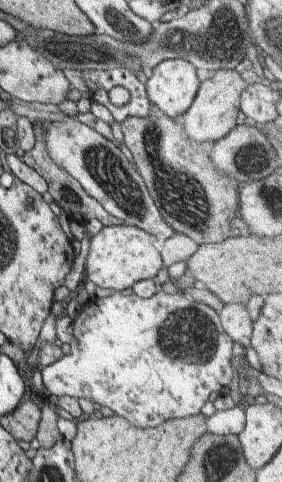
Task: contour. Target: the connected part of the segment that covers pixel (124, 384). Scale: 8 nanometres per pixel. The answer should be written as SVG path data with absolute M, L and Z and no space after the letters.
M120 292L114 293L109 297L93 298L84 306L81 306L81 311L78 317L74 319L74 339L70 341L70 353L67 353L54 363L51 363L45 368L40 367L43 384L50 391L53 400L60 396L70 396L76 399L90 399L92 403L98 403L101 407L112 409L119 416L124 417L132 425L138 428L154 428L162 425L162 422L174 418L192 417L200 414L200 409L208 402L212 393L225 393L228 390L228 385L232 381L234 372L230 363L232 357L233 339L222 329L219 314L216 311L201 302L192 301L184 294L168 294L165 292L156 292L150 299L140 299L134 292L130 295L122 295Z

